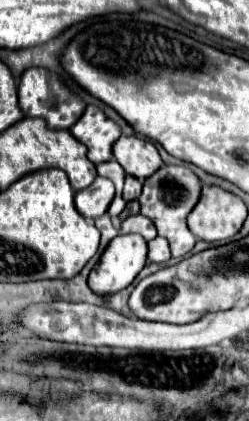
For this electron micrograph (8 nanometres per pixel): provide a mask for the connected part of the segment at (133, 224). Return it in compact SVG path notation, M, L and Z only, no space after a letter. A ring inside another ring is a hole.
M130 215L126 221L122 221L122 233L138 233L146 241L150 241L156 237L156 227L152 225L152 221L148 217Z

